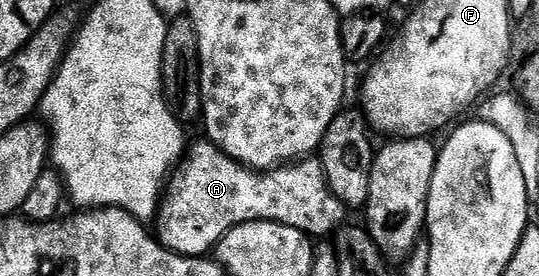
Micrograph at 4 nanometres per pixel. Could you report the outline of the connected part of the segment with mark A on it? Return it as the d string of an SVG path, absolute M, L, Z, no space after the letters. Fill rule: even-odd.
M202 143L186 149L157 209L157 239L170 252L206 257L226 232L250 220L272 220L300 228L312 238L330 237L347 220L348 209L331 193L318 159L262 172L244 168L213 143Z

